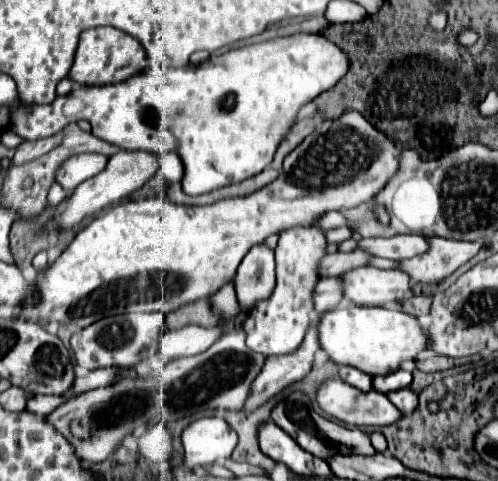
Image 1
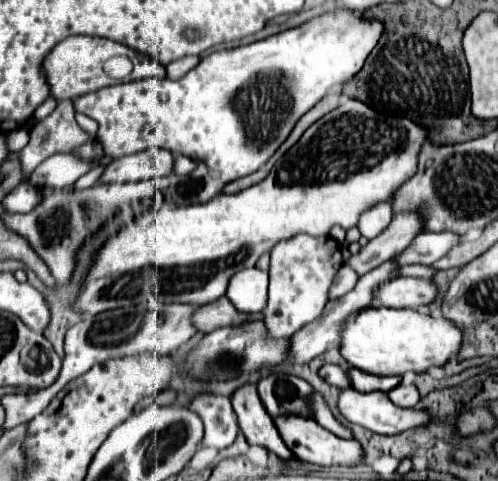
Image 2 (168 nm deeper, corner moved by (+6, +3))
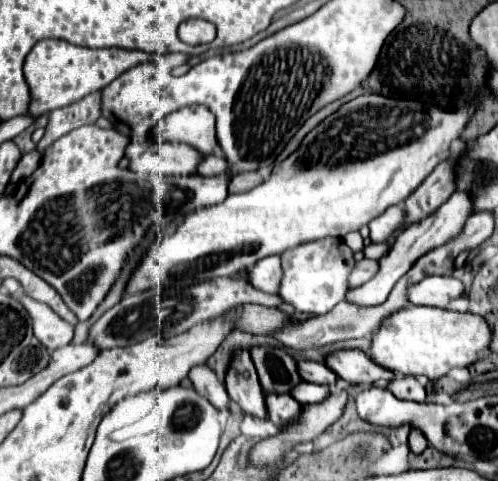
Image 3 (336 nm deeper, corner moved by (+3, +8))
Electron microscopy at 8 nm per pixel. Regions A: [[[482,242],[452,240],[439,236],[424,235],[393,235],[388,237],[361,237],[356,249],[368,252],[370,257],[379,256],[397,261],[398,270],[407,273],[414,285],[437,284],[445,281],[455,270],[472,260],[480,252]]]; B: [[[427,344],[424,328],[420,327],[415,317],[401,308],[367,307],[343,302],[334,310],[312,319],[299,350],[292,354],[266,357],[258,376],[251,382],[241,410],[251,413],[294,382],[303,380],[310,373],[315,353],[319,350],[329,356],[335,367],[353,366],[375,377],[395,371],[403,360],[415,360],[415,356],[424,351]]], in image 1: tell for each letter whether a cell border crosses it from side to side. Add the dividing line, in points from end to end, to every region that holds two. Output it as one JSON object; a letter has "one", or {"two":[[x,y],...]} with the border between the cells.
{"A":{"two":[[427,237],[427,246],[422,254],[397,261]]},"B":{"two":[[317,317],[316,338],[320,349]]}}

